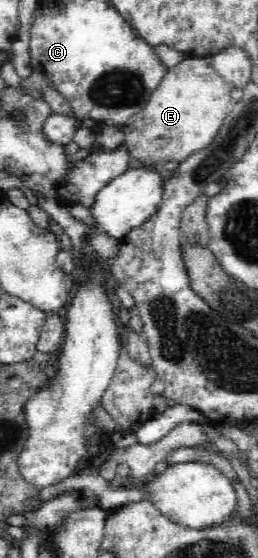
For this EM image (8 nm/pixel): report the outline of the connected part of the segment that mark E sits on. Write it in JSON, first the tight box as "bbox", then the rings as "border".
{"bbox":[121,57,233,163],"border":[[[211,57],[185,58],[166,72],[158,87],[151,93],[146,107],[121,126],[124,133],[124,144],[130,157],[141,162],[167,163],[185,161],[195,151],[207,147],[215,139],[223,126],[229,107],[233,103],[229,92],[232,88],[213,68]]]}

